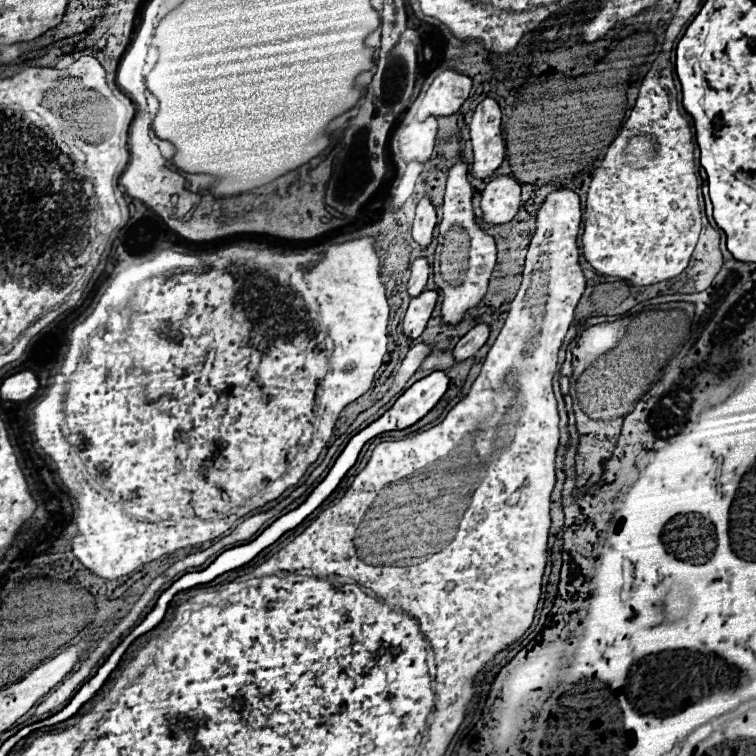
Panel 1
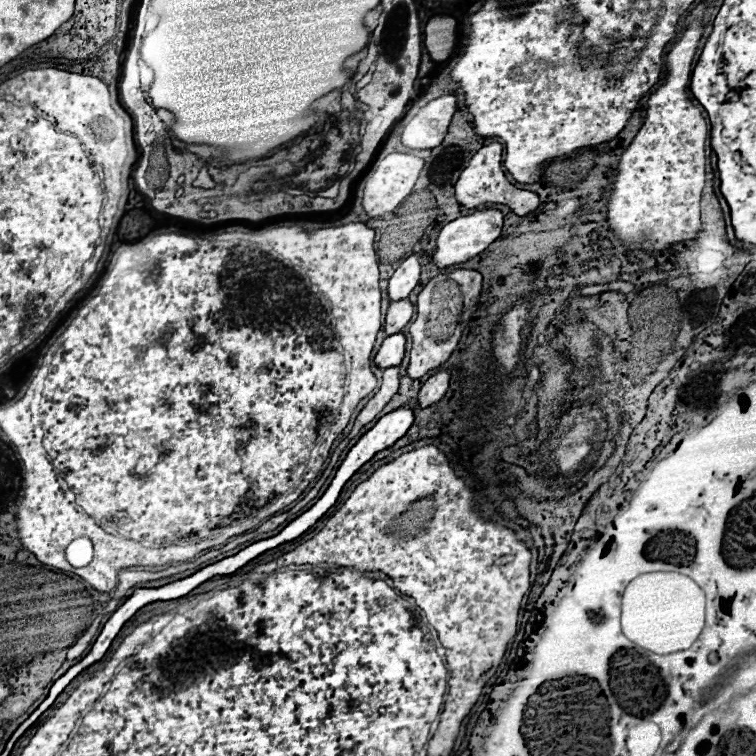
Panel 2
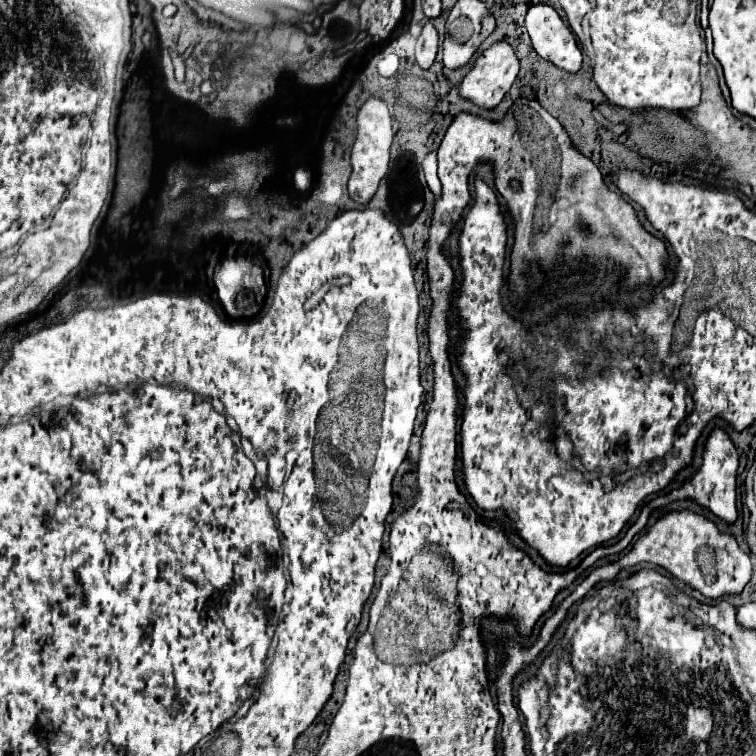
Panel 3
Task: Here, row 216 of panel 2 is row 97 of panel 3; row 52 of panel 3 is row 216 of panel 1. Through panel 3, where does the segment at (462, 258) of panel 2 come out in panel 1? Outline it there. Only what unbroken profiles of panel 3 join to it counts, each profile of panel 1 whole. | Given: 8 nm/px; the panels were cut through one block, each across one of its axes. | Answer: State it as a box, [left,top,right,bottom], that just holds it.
[480,176,520,226]

